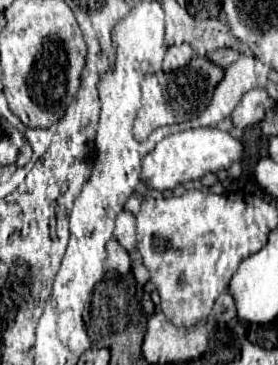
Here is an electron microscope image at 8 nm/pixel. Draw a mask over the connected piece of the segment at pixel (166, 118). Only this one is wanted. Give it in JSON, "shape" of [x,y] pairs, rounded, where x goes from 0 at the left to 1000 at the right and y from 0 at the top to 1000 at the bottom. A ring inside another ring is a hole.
{"shape":[[[709,153],[665,186],[651,186],[644,197],[608,197],[601,214],[594,214],[594,203],[529,203],[507,225],[514,296],[500,301],[500,312],[486,323],[486,351],[478,351],[486,384],[507,389],[558,351],[579,351],[579,345],[601,345],[601,340],[673,334],[694,318],[723,312],[752,285],[752,263],[745,263],[730,230],[759,230],[759,258],[766,258],[781,225],[795,214],[802,214],[802,186],[759,175],[745,159],[709,159]]]}

